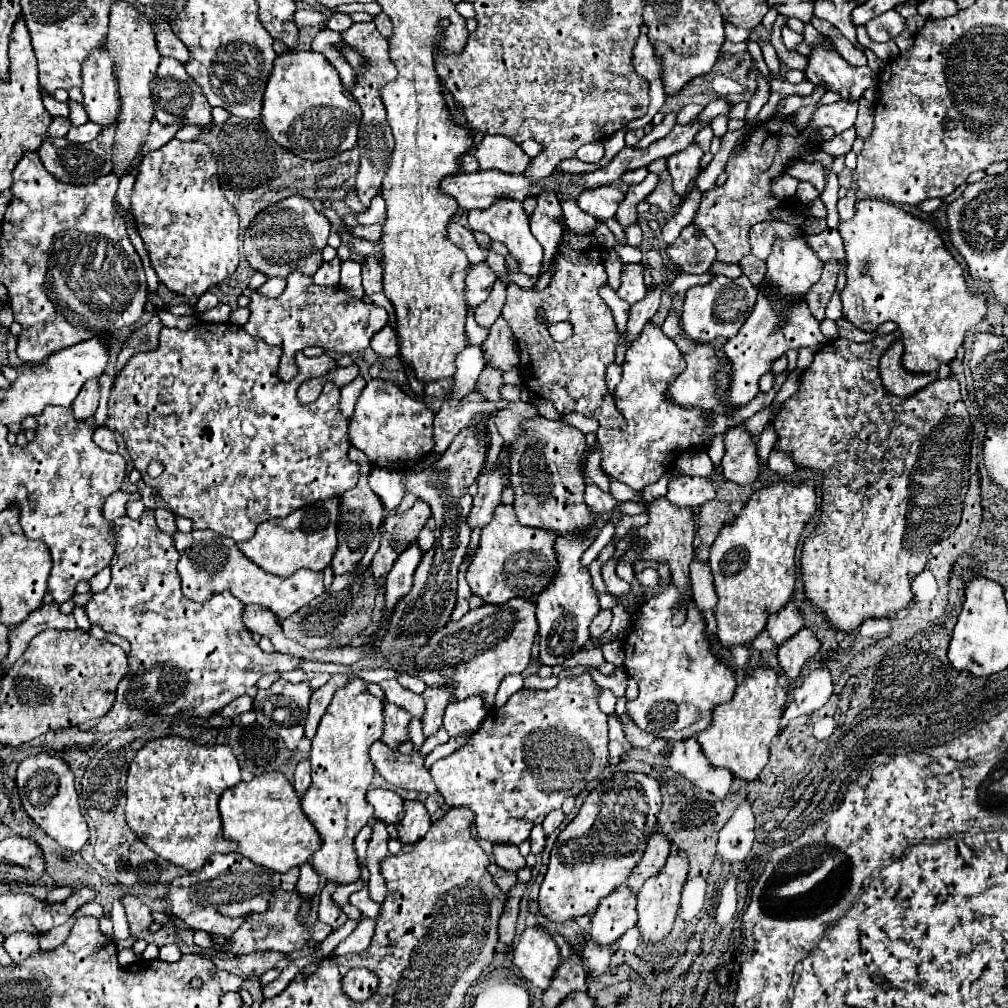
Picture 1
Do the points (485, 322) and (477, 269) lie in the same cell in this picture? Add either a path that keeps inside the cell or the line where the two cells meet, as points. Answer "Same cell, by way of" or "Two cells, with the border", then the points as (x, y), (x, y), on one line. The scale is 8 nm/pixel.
Two cells, with the border (475, 310), (478, 306), (481, 306), (488, 299), (488, 296), (490, 296), (490, 292), (492, 291), (493, 285), (496, 283), (497, 280)

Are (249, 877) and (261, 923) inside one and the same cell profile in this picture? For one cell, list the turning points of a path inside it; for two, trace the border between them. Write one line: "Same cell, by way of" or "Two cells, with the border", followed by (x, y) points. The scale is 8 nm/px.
Two cells, with the border (242, 927), (243, 921), (246, 921), (246, 918), (248, 916), (251, 916), (251, 913), (264, 913), (270, 907), (271, 899), (275, 897)

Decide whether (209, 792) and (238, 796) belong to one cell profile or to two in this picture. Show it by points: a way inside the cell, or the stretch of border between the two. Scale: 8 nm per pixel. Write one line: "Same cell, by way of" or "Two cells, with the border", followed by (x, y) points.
Two cells, with the border (238, 851), (238, 843), (224, 836), (219, 801), (226, 790), (237, 786), (241, 781)

